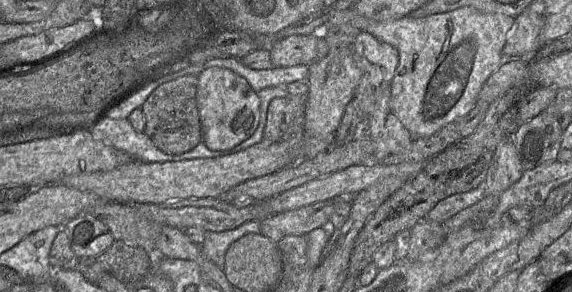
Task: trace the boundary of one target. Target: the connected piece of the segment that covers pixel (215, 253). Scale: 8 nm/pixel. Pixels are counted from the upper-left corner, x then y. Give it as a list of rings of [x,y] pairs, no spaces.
[[[259,220],[247,221],[234,229],[221,232],[205,231],[205,238],[201,244],[201,249],[208,259],[223,270],[228,247],[234,241],[249,233],[260,234]]]

